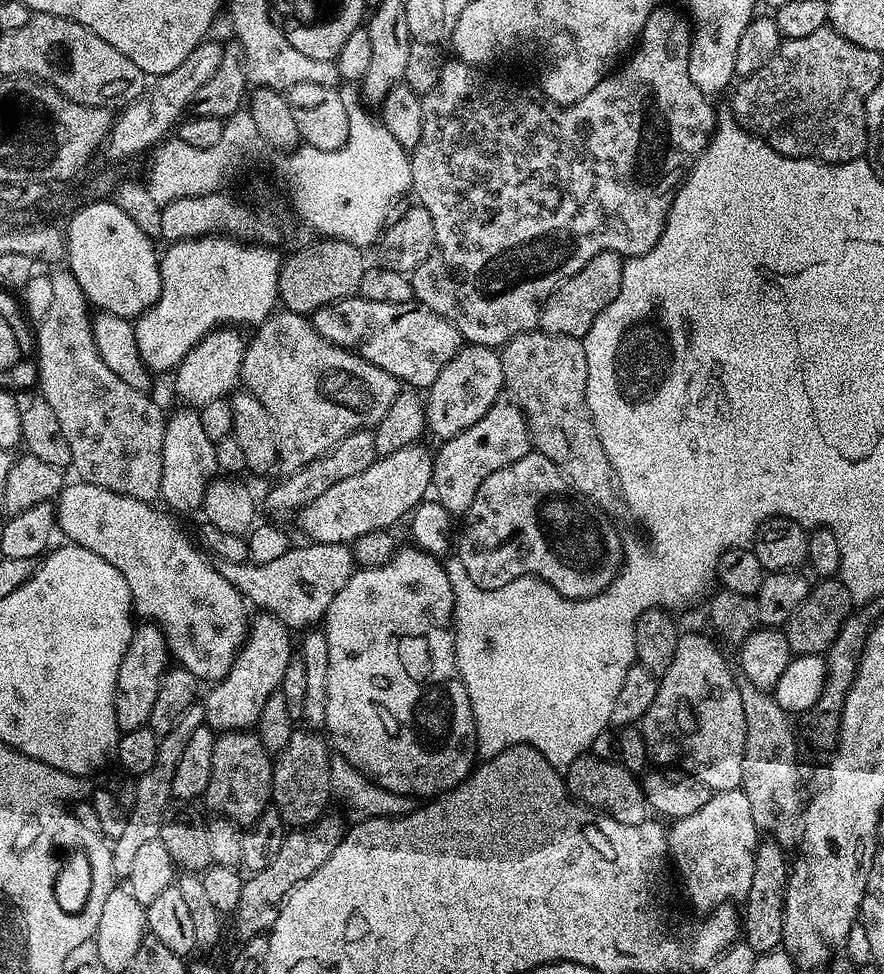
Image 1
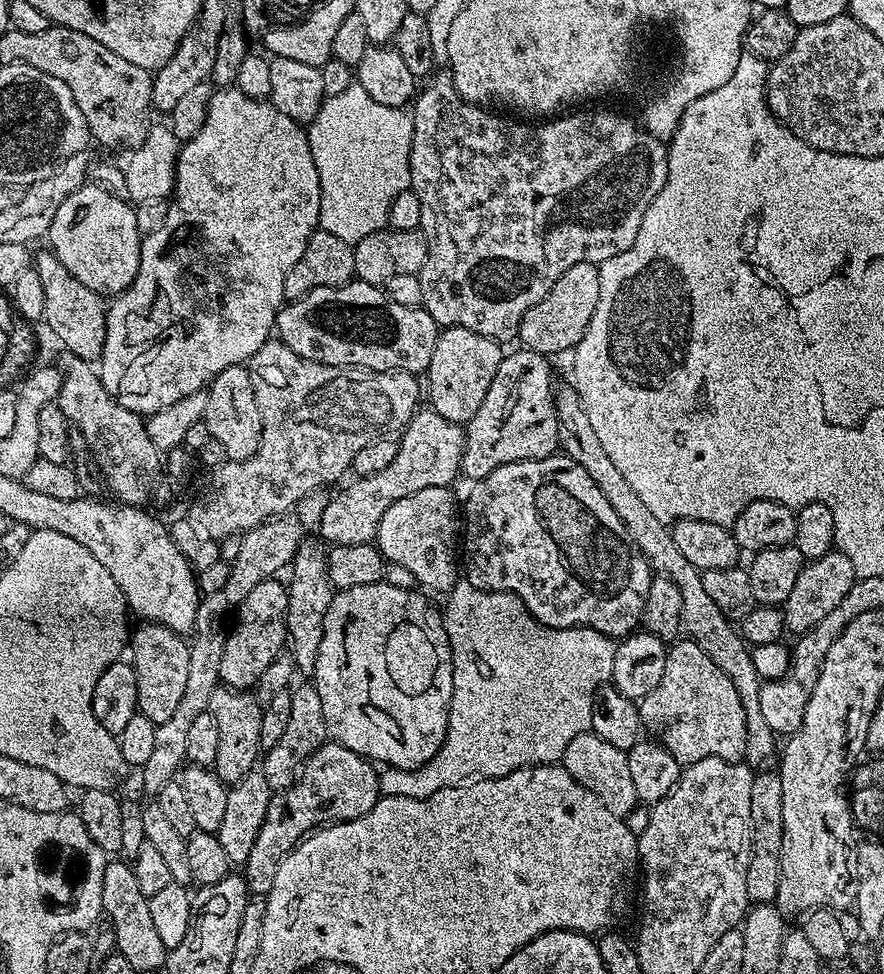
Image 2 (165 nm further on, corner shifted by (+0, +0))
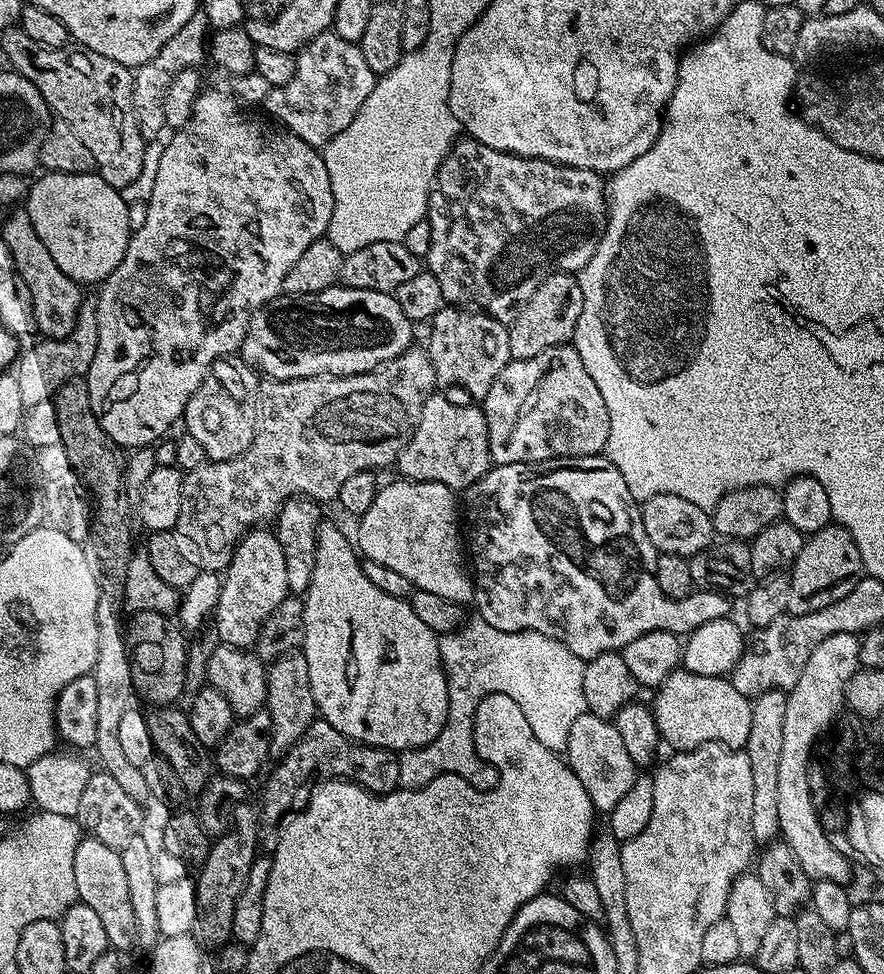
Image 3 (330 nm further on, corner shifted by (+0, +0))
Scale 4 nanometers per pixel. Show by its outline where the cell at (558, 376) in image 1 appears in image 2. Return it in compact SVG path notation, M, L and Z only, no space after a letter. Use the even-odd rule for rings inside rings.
M565 382L561 388L559 385L555 389L554 395L556 397L556 413L560 423L560 448L563 455L569 456L574 462L578 462L578 466L582 466L586 470L586 474L590 474L590 478L594 478L598 490L602 490L602 494L606 494L606 502L610 502L610 506L614 506L618 518L622 518L622 526L626 526L634 546L638 546L638 550L646 558L646 562L653 573L670 578L670 582L674 582L674 586L678 586L678 591L682 594L682 628L686 633L687 639L692 640L698 646L702 646L702 650L706 650L706 654L712 659L714 666L718 666L718 670L722 670L722 674L726 674L726 678L730 678L730 682L734 682L734 690L738 690L738 698L742 698L742 710L746 714L746 750L744 751L744 760L748 767L753 770L760 770L765 766L771 765L768 763L772 759L773 763L778 756L778 744L776 748L778 737L774 730L770 730L770 725L766 722L765 715L762 714L762 702L760 701L762 679L758 674L758 670L755 669L749 645L744 643L744 638L734 627L733 621L728 620L726 614L722 614L722 610L718 610L718 605L707 596L706 589L702 586L700 569L695 568L685 558L682 550L678 550L669 525L665 521L659 520L654 514L650 514L650 509L646 506L646 502L642 502L642 498L638 498L638 494L634 494L630 482L626 482L626 478L622 478L618 466L614 466L614 462L610 462L610 457L606 454L606 450L602 450L602 442L598 442L598 434L594 434L594 426L590 426L590 418L586 418L586 410L582 406L580 396L576 392L575 387L571 383Z

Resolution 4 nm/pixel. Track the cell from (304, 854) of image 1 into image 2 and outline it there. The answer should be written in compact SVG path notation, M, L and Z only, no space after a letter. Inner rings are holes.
M326 742L314 750L294 786L285 792L275 793L266 810L262 830L258 830L258 838L254 838L254 847L250 849L250 858L246 858L242 866L249 893L256 898L267 897L278 875L278 866L306 834L329 824L362 818L374 810L380 798L380 772L373 761L335 742Z

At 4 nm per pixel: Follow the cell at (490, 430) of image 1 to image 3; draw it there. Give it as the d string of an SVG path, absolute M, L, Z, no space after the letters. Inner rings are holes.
M559 344L534 358L509 360L507 366L494 378L490 394L482 401L488 426L488 441L493 465L543 464L555 462L563 456L599 456L607 449L610 438L610 410L602 398L602 390L594 386L594 378L586 374L578 350L571 344Z

